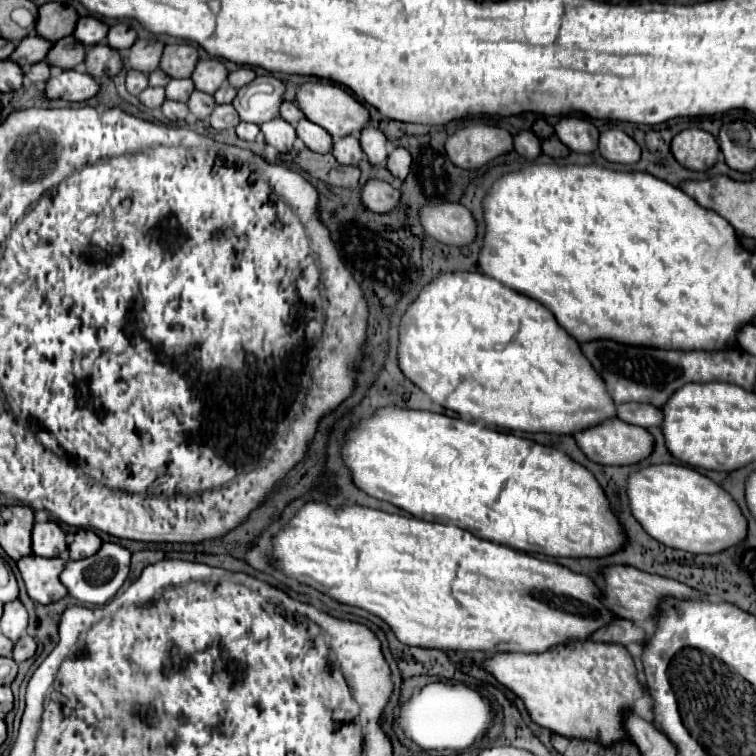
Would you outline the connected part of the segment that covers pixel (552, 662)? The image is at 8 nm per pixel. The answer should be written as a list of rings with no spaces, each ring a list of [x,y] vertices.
[[[568,641],[564,645],[554,645],[544,653],[492,653],[482,663],[484,671],[496,677],[500,685],[510,689],[520,697],[534,723],[546,727],[564,737],[576,739],[596,739],[602,745],[626,739],[622,729],[622,709],[628,709],[634,699],[644,695],[644,687],[636,679],[636,667],[624,645],[618,643],[598,643],[598,641]]]

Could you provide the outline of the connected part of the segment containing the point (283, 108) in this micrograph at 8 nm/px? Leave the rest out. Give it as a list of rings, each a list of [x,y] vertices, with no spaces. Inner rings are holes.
[[[284,101],[284,103],[280,105],[280,117],[282,117],[284,121],[288,121],[288,123],[296,125],[296,123],[300,121],[300,117],[302,117],[302,111],[300,111],[300,109],[298,109],[294,103]]]

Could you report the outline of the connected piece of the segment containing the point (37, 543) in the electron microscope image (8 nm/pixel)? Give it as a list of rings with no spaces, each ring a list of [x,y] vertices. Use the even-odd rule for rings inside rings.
[[[46,521],[46,523],[36,523],[32,531],[32,551],[38,557],[60,557],[66,551],[66,541],[64,541],[64,531],[60,529],[58,523]]]

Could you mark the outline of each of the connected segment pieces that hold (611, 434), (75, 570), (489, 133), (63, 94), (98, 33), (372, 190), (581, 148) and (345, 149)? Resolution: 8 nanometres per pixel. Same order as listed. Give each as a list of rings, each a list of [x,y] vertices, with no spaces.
[[[610,417],[598,425],[592,425],[584,431],[578,431],[572,435],[578,443],[578,447],[582,449],[582,453],[600,465],[630,465],[630,463],[638,463],[644,457],[650,455],[652,451],[652,435],[644,429],[644,427],[636,427],[630,423],[624,423],[616,417]]]
[[[104,543],[96,555],[80,561],[68,561],[60,575],[60,581],[68,589],[70,597],[90,605],[104,605],[122,587],[124,579],[128,577],[128,571],[130,571],[130,551],[116,543]]]
[[[472,123],[458,129],[446,141],[448,157],[462,169],[482,167],[506,151],[512,151],[512,135],[506,129],[494,125]]]
[[[60,71],[56,75],[56,85],[52,81],[46,87],[48,99],[64,99],[64,101],[86,101],[98,93],[98,83],[80,71]]]
[[[82,17],[78,19],[76,23],[76,29],[74,29],[74,37],[76,41],[80,41],[82,45],[90,47],[90,45],[96,45],[96,43],[102,43],[106,39],[106,33],[108,33],[108,25],[104,25],[102,21],[98,21],[96,17]]]
[[[370,179],[364,183],[364,187],[360,191],[360,199],[368,209],[372,209],[376,213],[386,213],[392,209],[392,205],[398,203],[400,191],[398,189],[394,191],[394,187],[386,181]]]
[[[570,115],[562,117],[554,125],[556,137],[572,151],[576,153],[592,153],[598,149],[598,129],[592,125],[592,121]]]
[[[346,135],[342,139],[338,139],[332,147],[332,155],[336,157],[336,161],[340,161],[342,165],[358,165],[364,157],[360,143],[354,135]]]

